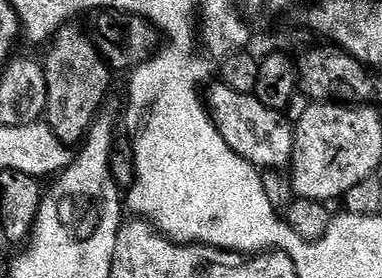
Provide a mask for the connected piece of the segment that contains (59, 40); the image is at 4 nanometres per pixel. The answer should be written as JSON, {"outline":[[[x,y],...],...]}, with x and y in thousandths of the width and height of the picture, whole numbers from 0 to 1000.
{"outline":[[[173,90],[149,108],[126,158],[128,201],[113,212],[123,291],[123,378],[118,414],[134,468],[178,522],[202,522],[220,504],[243,453],[275,338],[285,327],[291,245],[264,201],[264,180],[243,147],[241,122],[212,97]]]}

